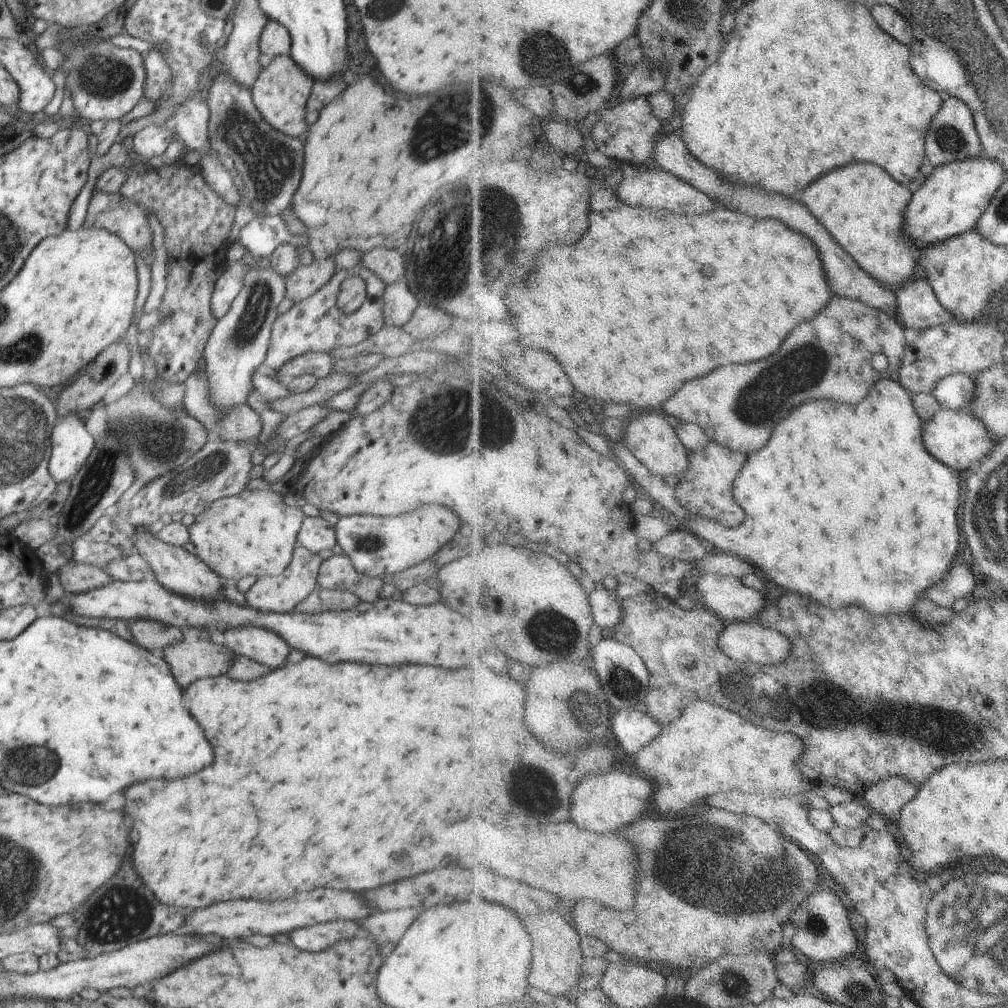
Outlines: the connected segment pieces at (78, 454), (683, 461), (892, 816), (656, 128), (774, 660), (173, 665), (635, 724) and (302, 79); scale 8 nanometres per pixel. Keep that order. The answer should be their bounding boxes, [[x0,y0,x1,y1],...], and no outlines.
[[49,414,94,483],[624,412,693,476],[861,776,918,822],[593,96,664,164],[721,619,794,666],[163,640,236,688],[611,709,664,754],[251,54,312,137]]

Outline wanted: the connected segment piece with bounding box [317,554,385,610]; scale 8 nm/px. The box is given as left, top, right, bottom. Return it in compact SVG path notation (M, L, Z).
M335 554L326 559L319 568L318 589L342 591L343 605L346 610L356 607L361 601L376 602L385 581L381 577L363 575L357 571L350 557Z

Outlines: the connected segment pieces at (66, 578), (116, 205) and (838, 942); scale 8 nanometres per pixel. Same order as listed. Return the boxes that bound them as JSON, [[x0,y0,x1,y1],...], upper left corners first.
[[57,554,113,595],[83,190,154,267],[792,886,859,964]]

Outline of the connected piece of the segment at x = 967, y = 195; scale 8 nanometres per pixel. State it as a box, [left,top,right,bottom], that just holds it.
[905,157,1006,250]

